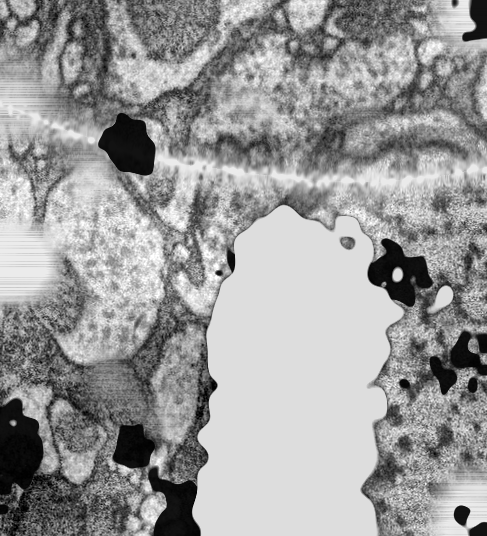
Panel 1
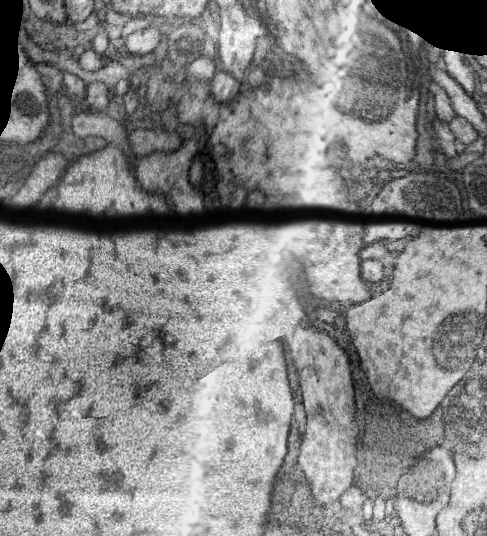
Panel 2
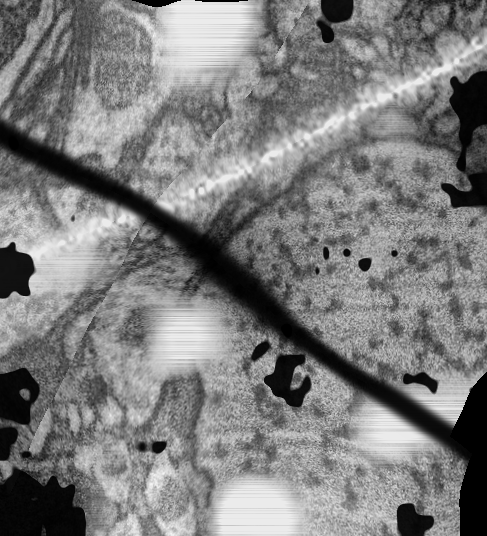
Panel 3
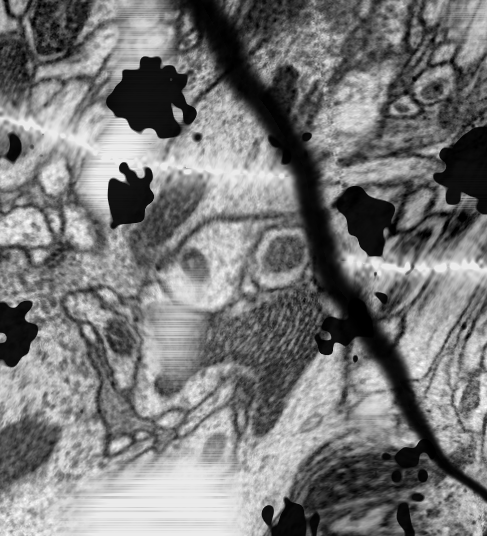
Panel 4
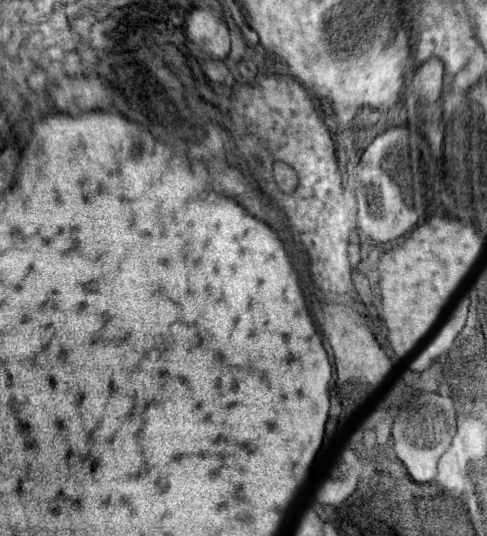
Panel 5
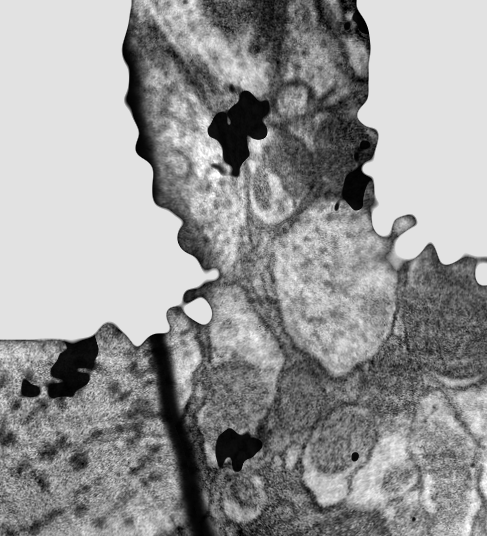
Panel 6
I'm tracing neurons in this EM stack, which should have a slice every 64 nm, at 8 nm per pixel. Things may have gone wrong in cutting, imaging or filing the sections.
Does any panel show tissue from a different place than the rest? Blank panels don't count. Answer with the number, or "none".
4

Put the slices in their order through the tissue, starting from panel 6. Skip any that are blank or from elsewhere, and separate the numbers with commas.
6, 5, 3, 2, 1

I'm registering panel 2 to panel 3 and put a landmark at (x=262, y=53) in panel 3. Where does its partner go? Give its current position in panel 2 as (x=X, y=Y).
(x=223, y=11)

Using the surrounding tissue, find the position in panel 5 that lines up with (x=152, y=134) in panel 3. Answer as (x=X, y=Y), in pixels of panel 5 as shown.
(x=308, y=95)

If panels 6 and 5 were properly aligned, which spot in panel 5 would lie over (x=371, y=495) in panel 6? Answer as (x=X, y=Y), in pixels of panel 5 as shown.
(x=455, y=482)

